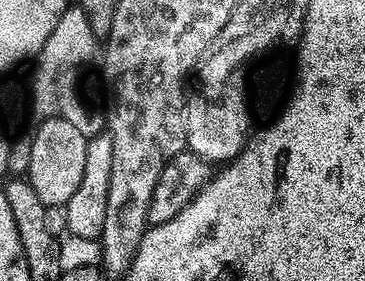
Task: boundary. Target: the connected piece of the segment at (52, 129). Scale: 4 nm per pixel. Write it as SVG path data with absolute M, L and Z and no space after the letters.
M63 117L43 119L35 130L31 132L32 148L26 178L30 185L34 185L34 193L38 193L45 207L63 208L70 201L70 197L74 197L74 192L82 181L89 139L82 137L82 133L78 133L78 129L74 129L74 125L70 125L70 121Z

